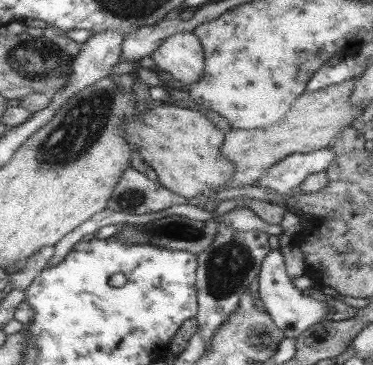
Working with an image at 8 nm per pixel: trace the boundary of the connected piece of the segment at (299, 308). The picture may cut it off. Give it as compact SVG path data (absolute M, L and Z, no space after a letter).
M280 248L271 249L262 262L259 274L259 298L271 315L271 320L275 323L275 326L284 331L285 336L290 339L296 339L313 324L326 320L326 313L330 311L326 302L311 295L304 295L292 283L291 278L286 274L284 256L280 252Z

